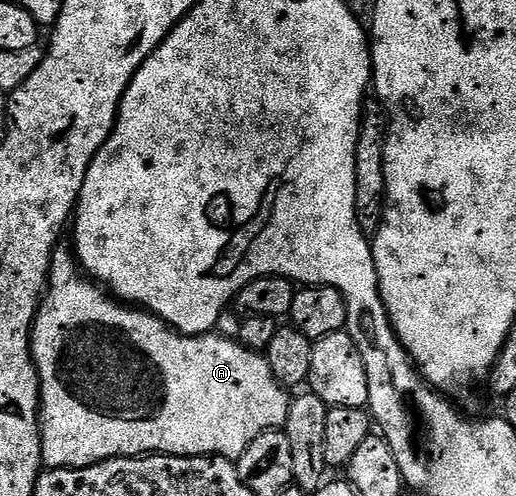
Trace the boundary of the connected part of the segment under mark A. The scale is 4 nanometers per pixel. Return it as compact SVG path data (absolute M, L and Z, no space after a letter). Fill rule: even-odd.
M64 245L57 246L55 253L52 255L52 273L50 276L50 286L44 292L43 299L40 300L40 310L36 313L36 319L32 323L32 359L36 362L36 372L40 374L40 434L42 436L42 453L44 454L43 462L49 468L57 467L89 467L95 463L101 463L107 459L130 459L141 455L220 455L223 459L239 460L242 453L246 453L246 449L251 445L252 440L256 439L262 433L274 431L283 428L284 423L288 419L288 405L290 395L285 388L274 377L274 373L270 369L267 358L261 352L251 351L241 345L235 338L227 339L224 335L216 335L217 333L209 333L207 335L183 335L182 332L174 330L173 327L163 323L157 315L143 310L135 305L129 305L115 297L113 297L99 282L93 281L82 270L76 261L75 254L71 250L68 251Z

